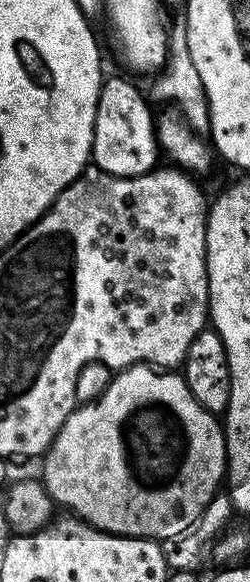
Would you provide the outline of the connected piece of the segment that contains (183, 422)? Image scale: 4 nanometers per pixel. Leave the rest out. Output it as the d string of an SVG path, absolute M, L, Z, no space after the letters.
M149 365L127 367L119 370L111 378L108 389L104 389L99 399L75 406L74 412L66 418L54 442L51 443L49 451L45 452L46 464L42 467L42 475L40 474L41 482L46 484L46 491L55 504L62 506L63 503L66 509L73 512L77 518L86 520L87 523L91 523L93 527L98 527L101 531L112 531L115 535L137 535L159 541L181 537L198 522L202 511L209 505L215 492L219 490L218 482L221 479L223 482L226 475L226 436L223 424L219 420L217 423L214 419L217 418L211 412L206 411L196 401L196 397L192 397L186 380L181 374L171 373L166 369L155 369Z

